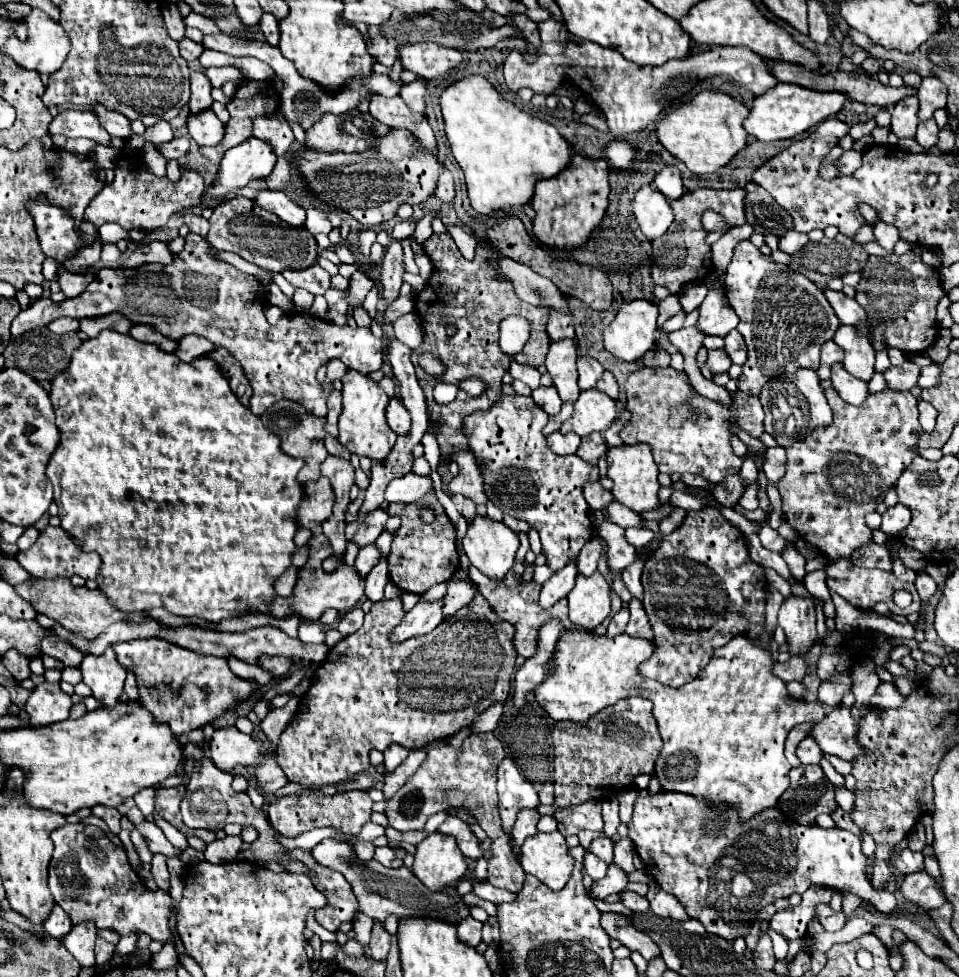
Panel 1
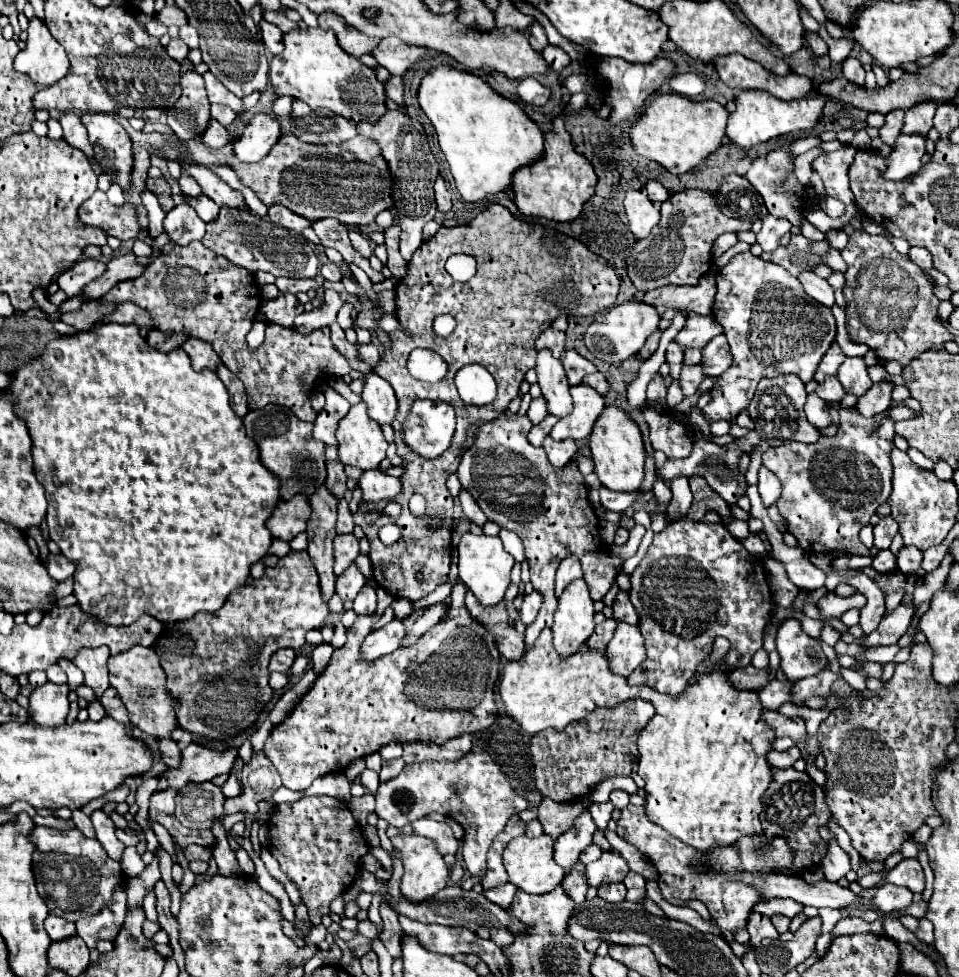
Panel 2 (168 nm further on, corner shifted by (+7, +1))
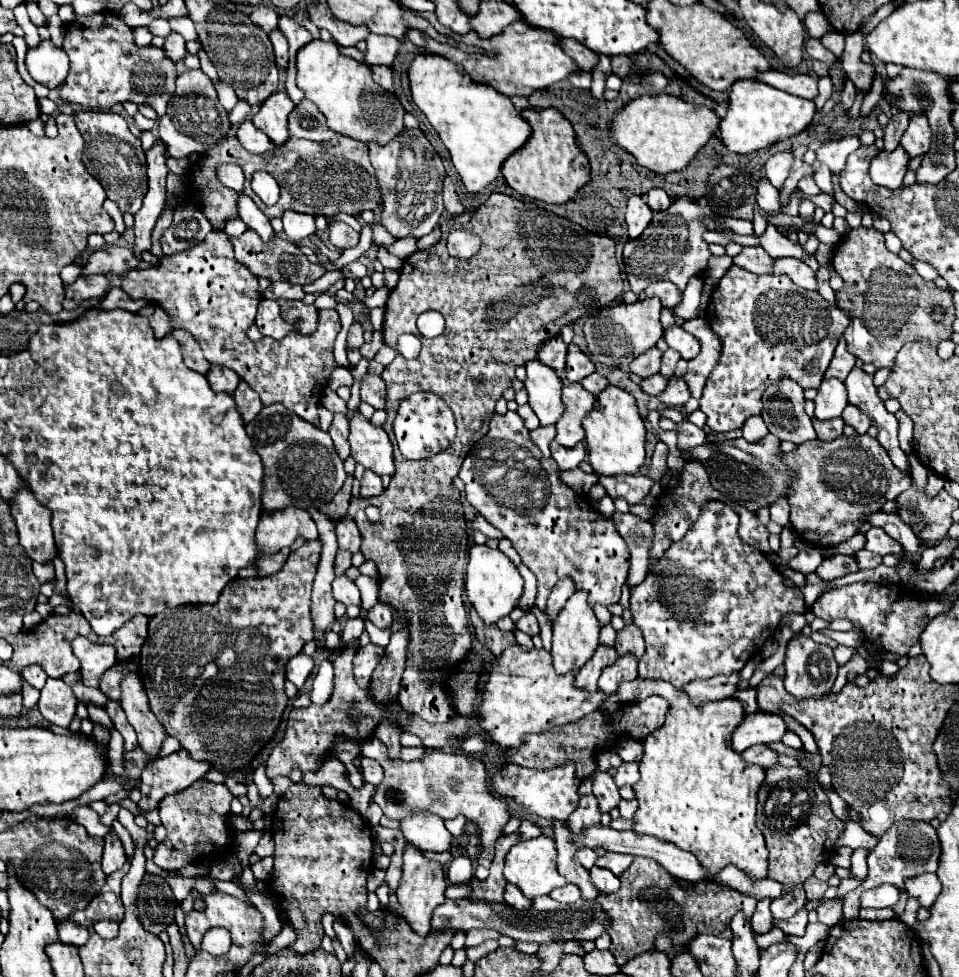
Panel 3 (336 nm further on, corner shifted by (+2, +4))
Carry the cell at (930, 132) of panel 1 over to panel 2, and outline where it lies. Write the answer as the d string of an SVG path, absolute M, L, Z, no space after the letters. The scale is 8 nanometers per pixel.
M900 134L892 148L892 154L886 158L886 170L882 172L882 178L904 180L916 174L922 168L920 160L926 154L924 142L926 142L924 136Z

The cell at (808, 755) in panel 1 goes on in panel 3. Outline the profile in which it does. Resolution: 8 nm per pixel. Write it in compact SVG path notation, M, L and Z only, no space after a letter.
M753 745L751 749L743 751L743 759L751 761L751 763L757 763L757 765L761 765L765 769L765 767L777 765L779 753L773 751L771 747L767 747L767 745Z

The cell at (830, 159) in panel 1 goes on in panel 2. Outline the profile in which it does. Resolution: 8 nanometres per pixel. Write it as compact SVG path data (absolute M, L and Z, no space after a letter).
M812 148L812 150L800 154L800 156L794 160L794 172L796 172L800 184L808 186L808 180L810 180L812 172L814 172L814 170L812 170L812 162L814 162L814 158L816 158L820 152L822 152L820 148Z

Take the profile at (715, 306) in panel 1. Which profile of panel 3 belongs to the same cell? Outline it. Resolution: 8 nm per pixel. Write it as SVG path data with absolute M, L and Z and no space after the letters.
M669 327L665 331L665 339L667 339L671 349L681 353L683 359L693 359L699 353L699 349L701 349L699 341L691 333L683 331L681 327Z

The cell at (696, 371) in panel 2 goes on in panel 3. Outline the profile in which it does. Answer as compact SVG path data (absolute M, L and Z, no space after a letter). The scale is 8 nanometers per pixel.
M673 377L669 379L669 385L667 389L659 395L659 401L665 403L665 405L683 405L691 399L691 393L689 393L689 385L685 383L683 377Z

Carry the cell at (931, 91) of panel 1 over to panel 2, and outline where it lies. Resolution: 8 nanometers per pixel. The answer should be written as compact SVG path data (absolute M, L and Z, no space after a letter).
M922 102L922 104L916 104L914 108L906 110L902 132L904 134L922 134L922 136L926 136L932 128L934 112L936 112L934 102Z

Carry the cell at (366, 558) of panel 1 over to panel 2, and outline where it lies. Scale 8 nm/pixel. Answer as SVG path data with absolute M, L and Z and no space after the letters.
M352 564L344 574L336 578L336 594L342 600L354 600L364 584L366 584L366 578L358 572L356 564Z

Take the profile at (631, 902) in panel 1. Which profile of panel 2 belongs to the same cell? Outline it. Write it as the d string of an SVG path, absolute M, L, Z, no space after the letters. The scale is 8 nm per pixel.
M622 882L618 884L602 884L598 888L598 896L608 902L622 902L626 898L626 888Z

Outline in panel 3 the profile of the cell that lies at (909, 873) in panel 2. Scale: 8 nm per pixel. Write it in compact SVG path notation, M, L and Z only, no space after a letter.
M923 873L917 877L909 877L905 881L905 889L921 903L921 907L929 909L941 891L941 881L937 879L935 873Z

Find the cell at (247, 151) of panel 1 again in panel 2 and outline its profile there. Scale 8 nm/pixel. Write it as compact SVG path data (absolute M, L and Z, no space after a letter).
M254 114L248 120L242 136L234 142L234 154L242 162L258 162L270 152L280 136L280 120L276 116Z

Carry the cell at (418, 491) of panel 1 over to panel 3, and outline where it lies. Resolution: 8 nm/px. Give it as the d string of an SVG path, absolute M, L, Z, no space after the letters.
M365 471L363 479L361 479L361 497L375 497L379 493L383 493L381 477L373 471Z

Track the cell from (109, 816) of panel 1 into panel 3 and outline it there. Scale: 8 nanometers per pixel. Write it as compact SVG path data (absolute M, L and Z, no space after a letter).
M111 829L109 835L105 835L105 853L103 853L103 871L109 875L117 869L123 867L123 863L127 861L125 857L125 849L123 843L119 839L119 835Z

